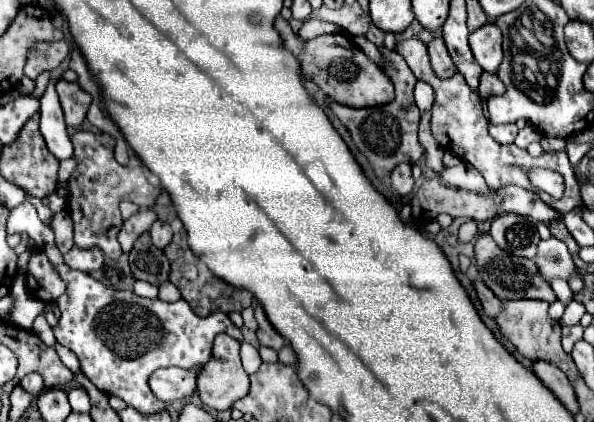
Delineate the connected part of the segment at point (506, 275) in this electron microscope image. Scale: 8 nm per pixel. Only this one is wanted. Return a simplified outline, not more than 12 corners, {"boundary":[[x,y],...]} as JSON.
{"boundary":[[475,243],[481,281],[501,299],[557,299],[533,259]]}

